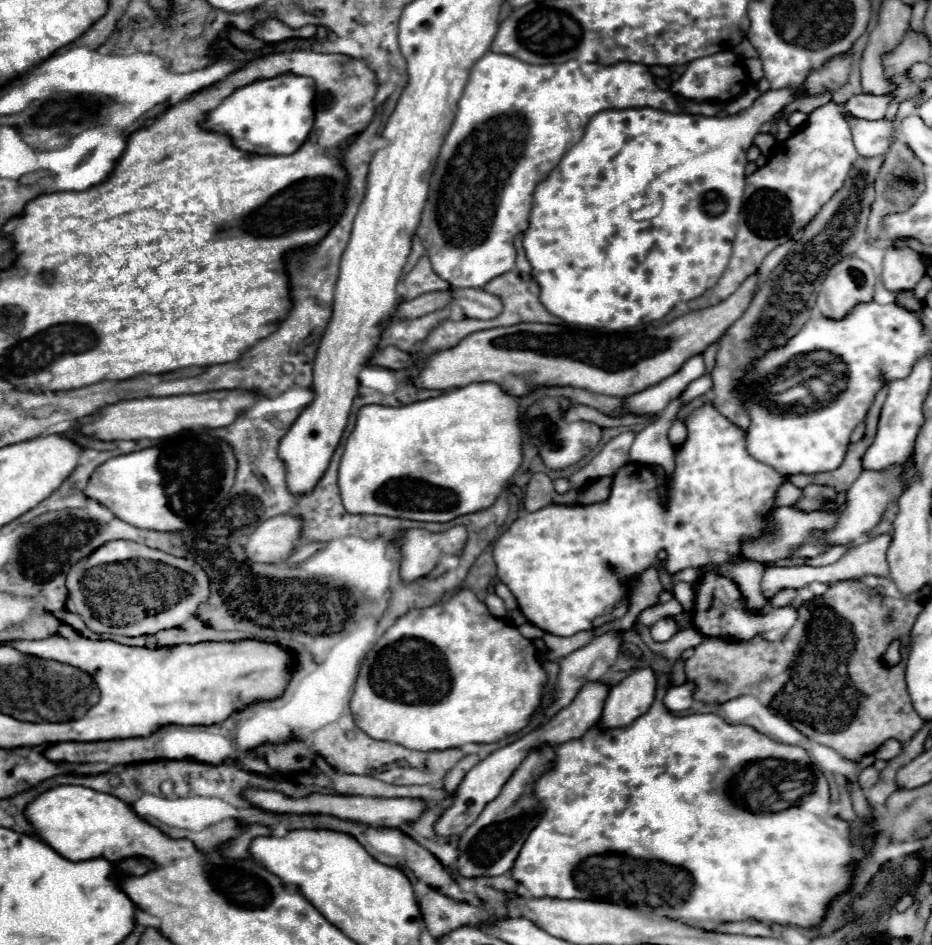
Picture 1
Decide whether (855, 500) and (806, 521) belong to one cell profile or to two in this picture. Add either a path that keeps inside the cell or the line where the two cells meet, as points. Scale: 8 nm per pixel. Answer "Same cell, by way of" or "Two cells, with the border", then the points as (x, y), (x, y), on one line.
Two cells, with the border (813, 542), (813, 535), (816, 532), (829, 531), (829, 529), (835, 527), (846, 507), (845, 503)

